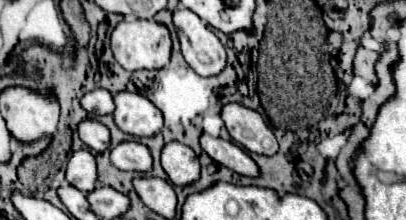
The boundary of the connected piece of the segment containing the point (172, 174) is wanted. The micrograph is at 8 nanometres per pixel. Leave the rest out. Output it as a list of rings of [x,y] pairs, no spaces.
[[[167,142],[161,150],[161,166],[169,180],[177,186],[187,186],[199,178],[199,158],[195,162],[195,152],[181,142]]]

